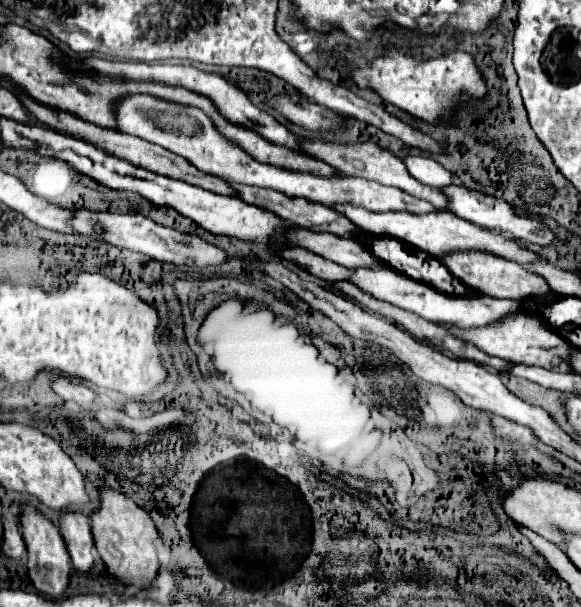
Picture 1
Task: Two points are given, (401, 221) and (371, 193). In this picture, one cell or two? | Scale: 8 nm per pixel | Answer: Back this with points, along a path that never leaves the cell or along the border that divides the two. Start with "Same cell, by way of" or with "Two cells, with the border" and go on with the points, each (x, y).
Two cells, with the border (331, 207), (333, 204), (351, 203), (366, 208), (368, 211), (409, 211), (414, 213), (414, 215), (423, 215), (435, 211), (436, 209)

